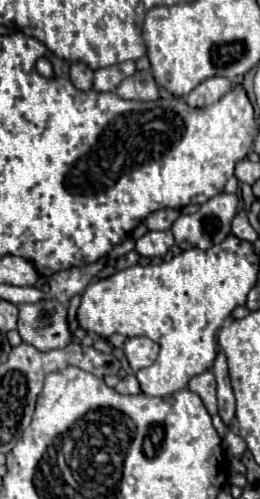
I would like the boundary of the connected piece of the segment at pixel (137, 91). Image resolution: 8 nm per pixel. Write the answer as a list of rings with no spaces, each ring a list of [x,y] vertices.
[[[137,71],[135,75],[123,79],[117,87],[117,95],[131,101],[155,101],[159,99],[159,89],[151,71]]]

